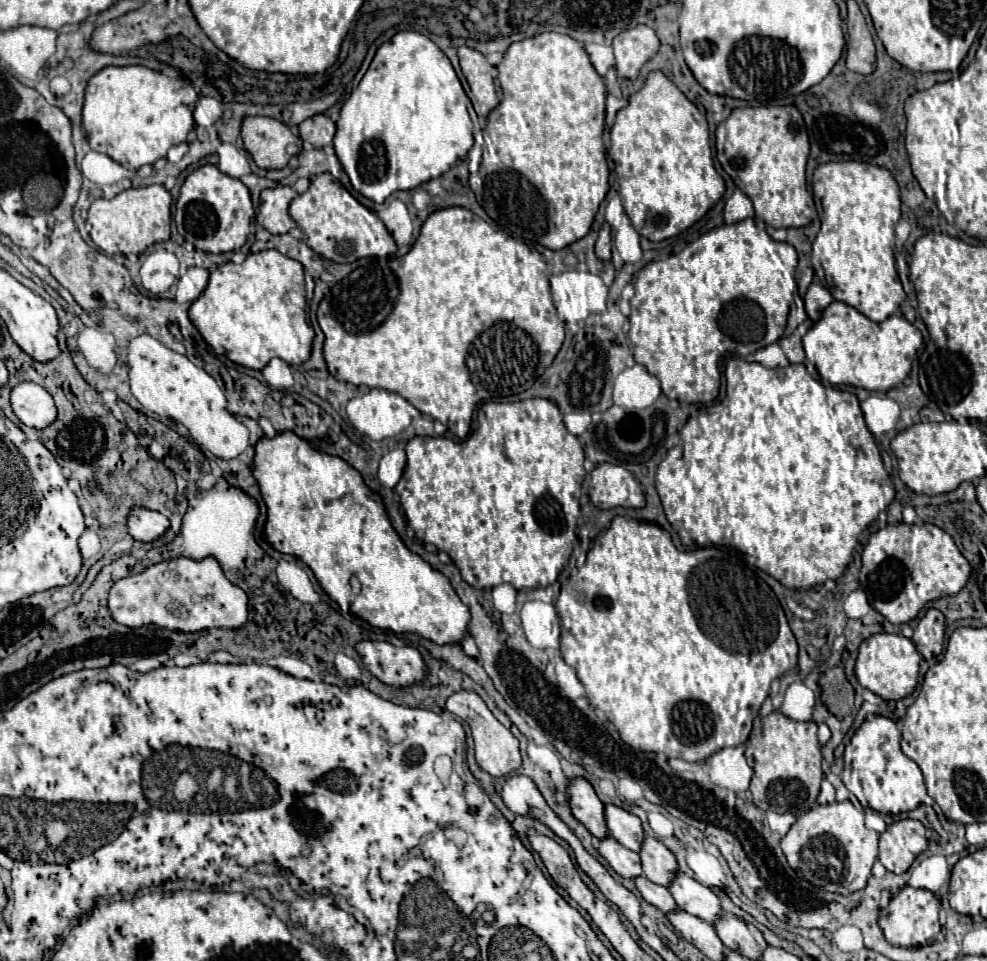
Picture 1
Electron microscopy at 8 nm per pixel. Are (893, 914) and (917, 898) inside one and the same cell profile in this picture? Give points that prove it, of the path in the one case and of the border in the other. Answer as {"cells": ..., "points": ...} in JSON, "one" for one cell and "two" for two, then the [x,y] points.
{"cells":"one","points":[[907,910]]}

